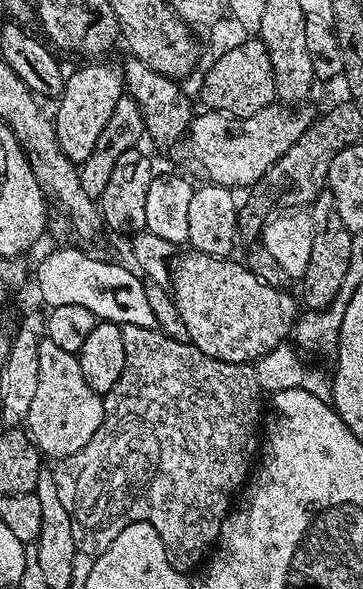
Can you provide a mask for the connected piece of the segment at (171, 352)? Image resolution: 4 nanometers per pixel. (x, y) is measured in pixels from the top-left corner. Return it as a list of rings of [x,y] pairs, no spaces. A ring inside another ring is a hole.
[[[123,327],[122,348],[126,351],[126,364],[122,364],[122,376],[118,376],[118,384],[114,384],[114,388],[110,388],[110,392],[103,395],[104,419],[98,432],[94,432],[86,448],[59,459],[55,463],[56,470],[51,471],[54,484],[58,488],[58,500],[62,500],[62,504],[66,504],[66,512],[70,512],[74,544],[81,555],[100,554],[106,548],[110,548],[114,536],[118,536],[122,528],[135,522],[148,522],[156,529],[158,536],[162,536],[166,556],[174,569],[192,572],[205,561],[206,555],[215,547],[216,540],[220,536],[220,526],[233,505],[234,495],[249,477],[250,467],[258,454],[258,435],[262,430],[262,406],[260,410],[262,391],[256,379],[256,368],[255,365],[243,362],[214,360],[214,356],[206,356],[191,342],[174,340],[159,329]]]

